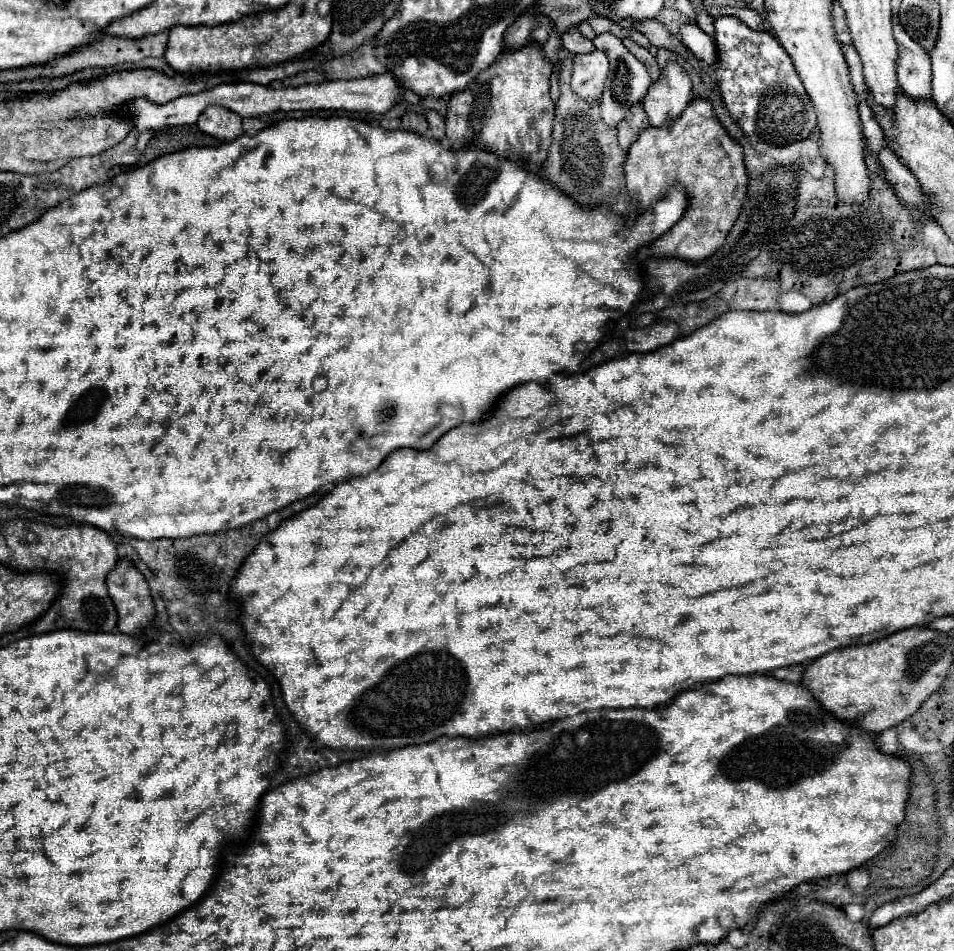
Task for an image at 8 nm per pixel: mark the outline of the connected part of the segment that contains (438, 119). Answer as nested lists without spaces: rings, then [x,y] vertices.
[[[430,111],[426,115],[426,119],[428,119],[428,125],[430,125],[430,137],[434,137],[436,141],[442,141],[444,139],[444,117],[440,113]]]

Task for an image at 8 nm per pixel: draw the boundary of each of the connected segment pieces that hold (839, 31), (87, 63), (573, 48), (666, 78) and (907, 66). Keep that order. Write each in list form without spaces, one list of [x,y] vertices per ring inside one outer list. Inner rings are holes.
[[[834,3],[834,27],[836,27],[836,37],[840,43],[844,45],[850,45],[852,43],[852,37],[848,33],[848,25],[846,25],[846,15],[840,7],[840,3]]]
[[[160,31],[156,35],[146,35],[142,39],[122,39],[122,37],[102,37],[102,39],[96,39],[92,45],[80,49],[80,51],[74,51],[70,53],[68,57],[62,57],[58,59],[58,63],[48,63],[48,65],[32,65],[32,67],[26,67],[26,69],[20,69],[22,71],[22,79],[34,79],[34,77],[62,77],[62,75],[70,75],[70,73],[76,73],[76,71],[82,71],[82,69],[90,69],[90,67],[114,67],[118,63],[138,63],[146,57],[162,57],[164,55],[164,49],[166,49],[166,41],[168,41],[168,31]]]
[[[572,27],[570,31],[566,31],[564,35],[562,35],[562,43],[564,43],[564,47],[570,51],[570,53],[592,53],[592,51],[596,51],[596,47],[594,47],[594,43],[590,41],[590,39],[586,39],[584,35],[580,35],[580,31],[576,29],[576,27]]]
[[[668,63],[658,81],[644,95],[644,111],[652,127],[664,127],[678,119],[692,101],[692,81],[678,63]]]
[[[894,17],[894,37],[898,41],[898,83],[906,97],[910,99],[928,99],[932,97],[932,67],[928,53],[914,43],[914,39],[902,29]]]

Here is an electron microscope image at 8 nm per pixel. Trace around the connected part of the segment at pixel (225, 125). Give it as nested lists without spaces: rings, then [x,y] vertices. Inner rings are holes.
[[[206,107],[206,111],[198,119],[200,131],[220,139],[220,141],[234,141],[244,133],[242,117],[226,107]]]

